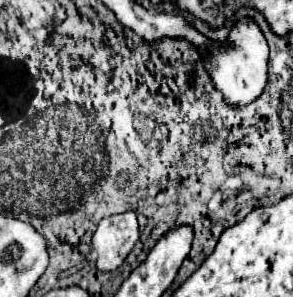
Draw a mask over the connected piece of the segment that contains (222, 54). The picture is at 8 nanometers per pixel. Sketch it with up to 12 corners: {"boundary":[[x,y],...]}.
{"boundary":[[243,16],[211,40],[207,68],[227,104],[245,106],[267,84],[267,40]]}

